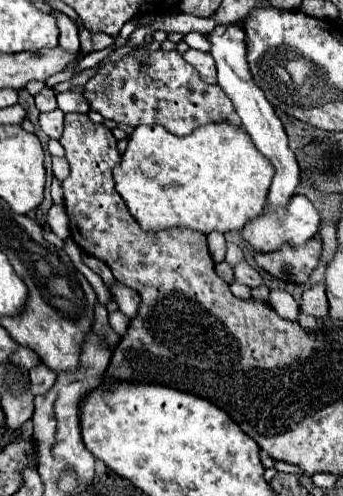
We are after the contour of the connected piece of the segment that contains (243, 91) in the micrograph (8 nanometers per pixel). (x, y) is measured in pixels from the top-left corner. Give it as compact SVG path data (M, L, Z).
M218 25L210 35L208 35L212 49L210 55L216 61L216 69L218 69L218 85L224 89L224 93L232 99L236 113L240 115L242 127L248 131L248 135L252 137L254 145L272 161L276 175L274 181L270 185L268 197L266 197L266 213L272 213L276 209L282 209L288 205L288 201L292 199L298 181L300 181L300 169L296 163L294 153L288 147L288 139L282 127L282 121L276 117L272 105L266 101L264 93L260 91L260 87L252 81L250 71L248 71L248 63L246 63L246 45L244 45L244 29L238 25Z

